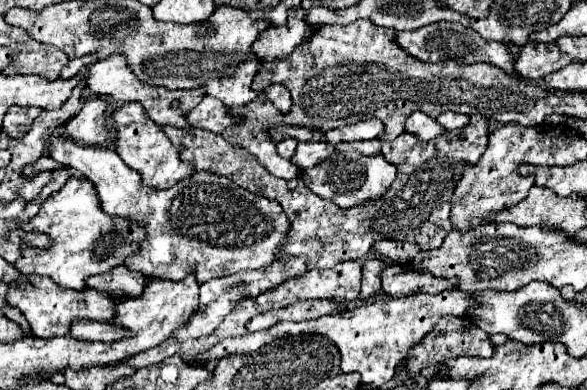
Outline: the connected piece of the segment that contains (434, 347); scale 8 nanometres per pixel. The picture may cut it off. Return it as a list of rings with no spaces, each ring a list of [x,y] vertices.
[[[444,316],[440,320],[440,324],[436,324],[436,328],[432,330],[432,334],[428,334],[416,348],[412,348],[412,352],[406,358],[406,370],[410,374],[418,374],[420,370],[428,368],[428,366],[436,366],[436,364],[444,364],[448,358],[454,356],[478,356],[478,358],[490,358],[492,356],[492,344],[488,340],[488,334],[484,330],[480,330],[478,326],[474,326],[468,318],[456,318],[456,316]]]

